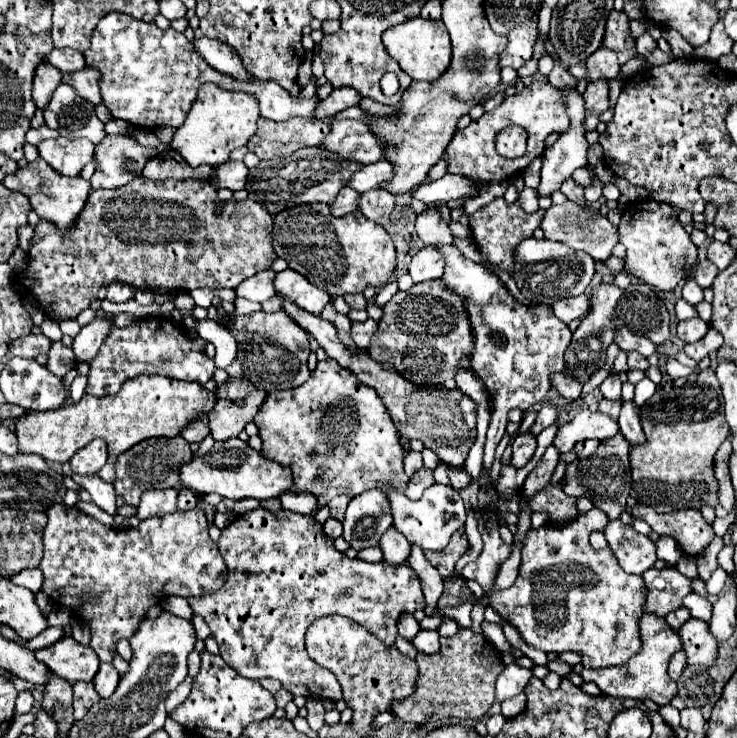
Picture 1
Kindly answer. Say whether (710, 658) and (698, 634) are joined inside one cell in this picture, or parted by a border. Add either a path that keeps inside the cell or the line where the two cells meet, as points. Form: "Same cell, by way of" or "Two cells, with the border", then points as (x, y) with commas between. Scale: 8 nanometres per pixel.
Same cell, by way of (709, 655)

